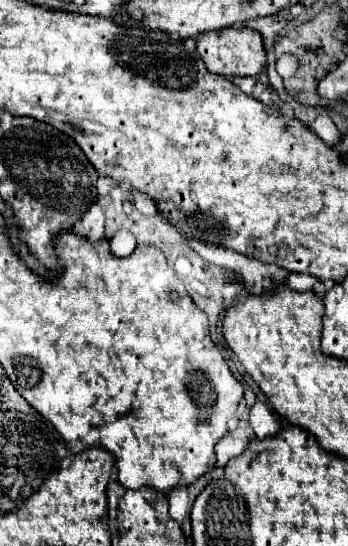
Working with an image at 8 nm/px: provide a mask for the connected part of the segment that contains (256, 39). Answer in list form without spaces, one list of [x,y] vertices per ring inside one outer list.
[[[226,27],[222,31],[212,31],[210,35],[198,35],[198,53],[204,65],[226,79],[232,77],[256,77],[260,71],[266,69],[266,51],[262,45],[262,37],[258,31],[250,27]]]

